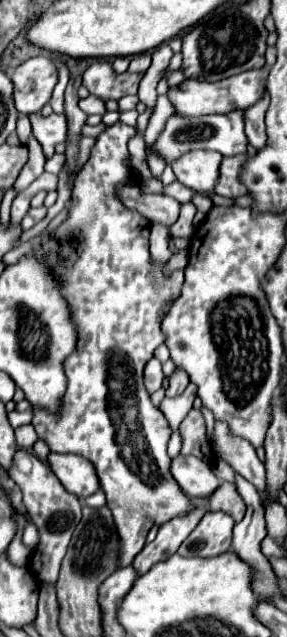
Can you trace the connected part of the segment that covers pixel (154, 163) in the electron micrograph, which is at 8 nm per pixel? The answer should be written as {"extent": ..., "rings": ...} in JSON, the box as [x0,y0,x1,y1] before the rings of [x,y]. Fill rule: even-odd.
{"extent":[147,148,167,178],"rings":[[[151,148],[151,150],[149,150],[149,160],[147,160],[147,162],[149,162],[149,168],[151,168],[151,172],[153,172],[157,178],[161,176],[163,168],[167,166],[167,162],[163,160],[163,156],[161,156],[161,154],[159,154],[155,148]]]}

